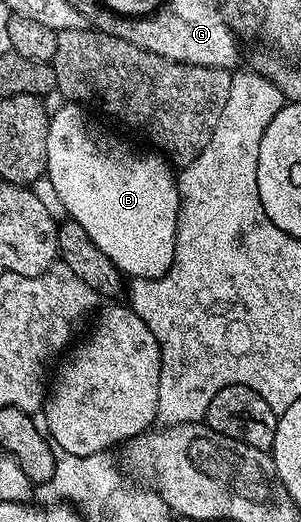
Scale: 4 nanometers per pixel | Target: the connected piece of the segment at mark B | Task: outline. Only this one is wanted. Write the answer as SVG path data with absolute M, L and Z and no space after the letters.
M66 103L58 112L49 116L46 179L54 187L56 198L64 204L64 213L80 224L82 231L86 231L93 243L119 267L121 274L129 278L136 277L132 279L158 278L172 266L174 259L176 224L180 210L177 174L159 152L139 153L131 149L122 138L95 125L91 115L79 103Z

